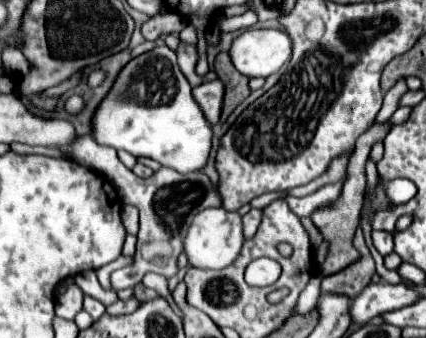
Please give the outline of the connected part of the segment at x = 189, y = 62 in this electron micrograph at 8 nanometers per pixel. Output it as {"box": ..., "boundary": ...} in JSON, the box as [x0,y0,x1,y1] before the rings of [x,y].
{"box":[175,42,217,86],"boundary":[[[179,42],[179,48],[175,52],[177,52],[177,58],[179,58],[179,68],[181,68],[181,72],[185,74],[185,78],[189,80],[191,86],[197,86],[197,84],[201,84],[205,80],[217,78],[213,72],[209,72],[205,78],[201,78],[201,76],[195,74],[195,64],[199,60],[199,52],[197,52],[197,46],[195,44]]]}

